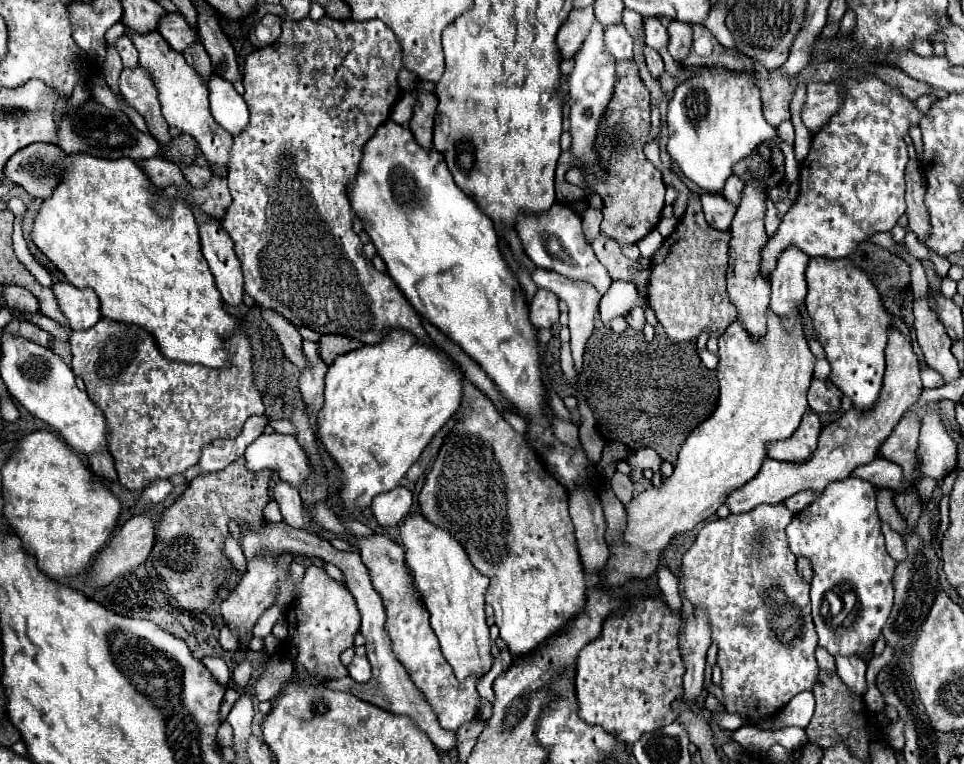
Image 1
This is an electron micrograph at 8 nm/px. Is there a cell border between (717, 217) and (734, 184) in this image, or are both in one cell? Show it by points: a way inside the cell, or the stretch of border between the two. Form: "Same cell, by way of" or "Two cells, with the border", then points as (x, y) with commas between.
Two cells, with the border (721, 194), (724, 194), (726, 196), (726, 199), (731, 200), (731, 202), (735, 206), (737, 206)

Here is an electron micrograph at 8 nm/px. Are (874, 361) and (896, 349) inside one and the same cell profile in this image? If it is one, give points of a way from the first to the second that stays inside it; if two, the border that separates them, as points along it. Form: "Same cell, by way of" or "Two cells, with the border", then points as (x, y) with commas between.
Two cells, with the border (853, 408), (870, 410), (878, 403), (885, 375), (886, 331), (891, 326)

